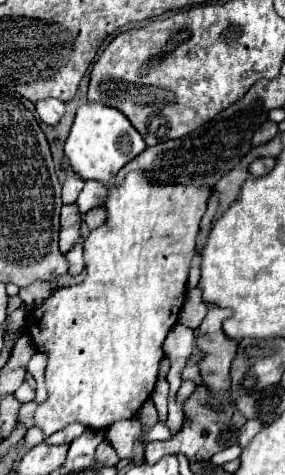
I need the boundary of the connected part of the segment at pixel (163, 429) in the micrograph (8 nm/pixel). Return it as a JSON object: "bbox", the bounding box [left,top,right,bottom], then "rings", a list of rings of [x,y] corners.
{"bbox":[145,421,169,441],"rings":[[[159,421],[155,427],[151,427],[147,433],[145,433],[145,441],[155,441],[155,439],[167,439],[169,437],[169,425],[167,421]]]}

